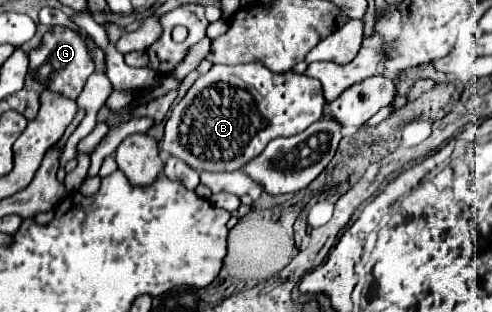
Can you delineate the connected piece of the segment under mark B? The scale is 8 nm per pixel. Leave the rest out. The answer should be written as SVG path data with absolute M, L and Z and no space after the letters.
M259 61L243 65L213 65L205 75L201 75L185 97L175 105L163 135L163 151L179 157L195 171L237 171L257 157L265 145L275 137L287 137L305 131L309 125L323 117L325 99L319 81L307 75L287 71L283 75L271 73Z

